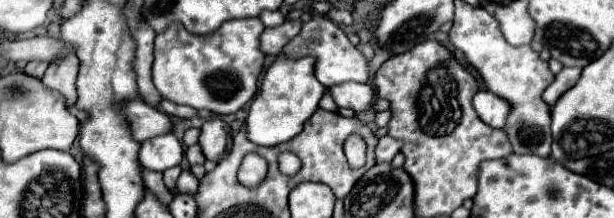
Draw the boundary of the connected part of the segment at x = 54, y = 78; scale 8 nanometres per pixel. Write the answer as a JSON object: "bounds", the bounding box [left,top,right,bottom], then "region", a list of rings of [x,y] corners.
{"bounds":[43,52,79,108],"region":[[[71,52],[59,60],[53,60],[43,76],[43,84],[51,90],[61,92],[67,98],[67,108],[73,106],[77,94],[75,94],[75,78],[79,72],[79,60]]]}

